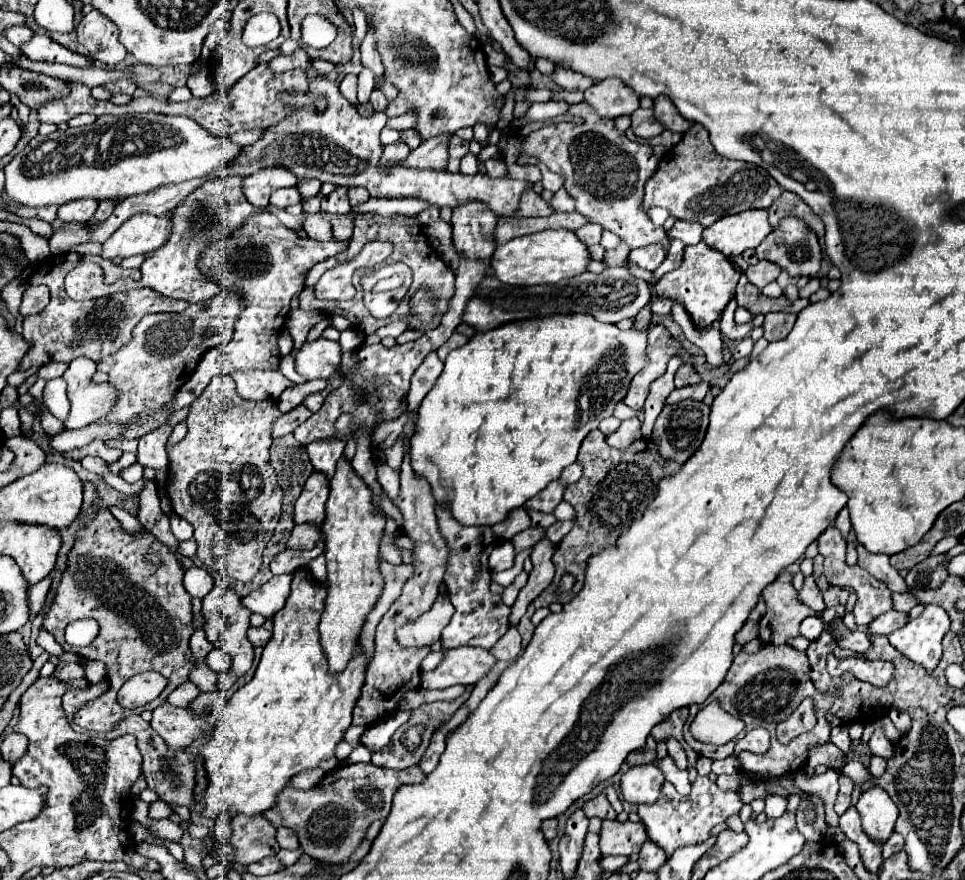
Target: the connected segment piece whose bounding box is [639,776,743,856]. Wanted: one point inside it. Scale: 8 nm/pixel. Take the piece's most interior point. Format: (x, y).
(673, 821)

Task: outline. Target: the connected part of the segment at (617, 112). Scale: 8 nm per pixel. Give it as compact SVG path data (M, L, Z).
M617 78L601 80L593 84L589 90L585 90L583 94L585 94L585 102L599 116L605 116L605 118L633 114L639 108L637 94Z

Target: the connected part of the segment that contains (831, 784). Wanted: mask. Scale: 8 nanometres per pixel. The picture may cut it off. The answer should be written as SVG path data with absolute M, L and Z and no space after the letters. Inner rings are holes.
M831 768L825 774L815 776L815 778L808 778L801 773L797 773L794 777L795 785L802 792L811 792L817 798L823 798L825 814L827 814L827 818L825 818L827 824L837 824L837 820L839 820L839 814L833 810L835 796L837 796L837 790L839 790L837 778L839 778L839 774L835 770L831 770Z

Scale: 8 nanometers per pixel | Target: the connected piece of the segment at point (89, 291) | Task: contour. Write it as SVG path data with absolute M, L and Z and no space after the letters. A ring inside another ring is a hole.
M81 262L65 278L65 292L73 300L87 300L113 294L111 284L105 284L103 268L95 262Z

